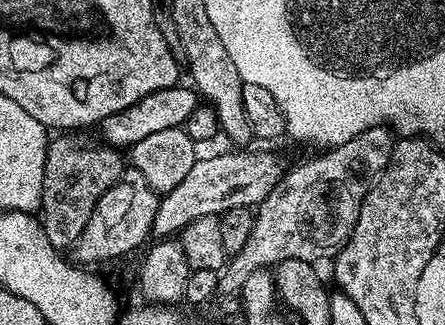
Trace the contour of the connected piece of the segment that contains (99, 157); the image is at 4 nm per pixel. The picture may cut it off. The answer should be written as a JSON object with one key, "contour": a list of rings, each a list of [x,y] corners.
{"contour":[[[60,144],[49,151],[45,158],[44,185],[38,219],[50,238],[50,246],[58,250],[71,249],[76,239],[86,230],[98,198],[110,190],[125,175],[124,160],[119,151],[111,146],[104,148],[79,148],[76,144]]]}

